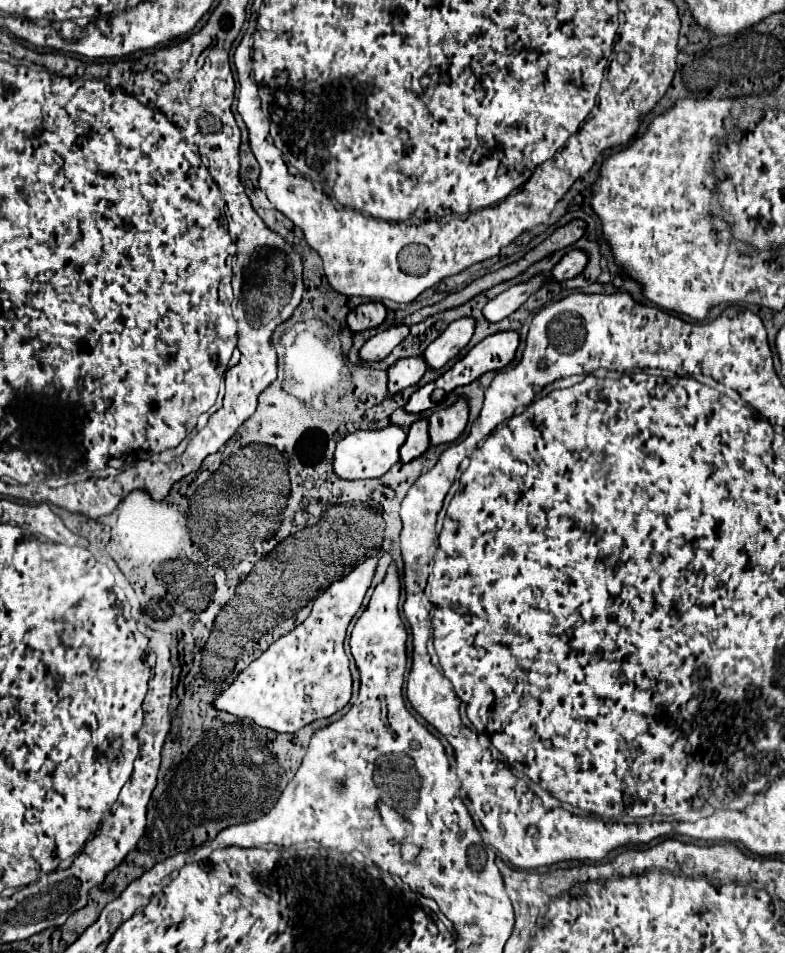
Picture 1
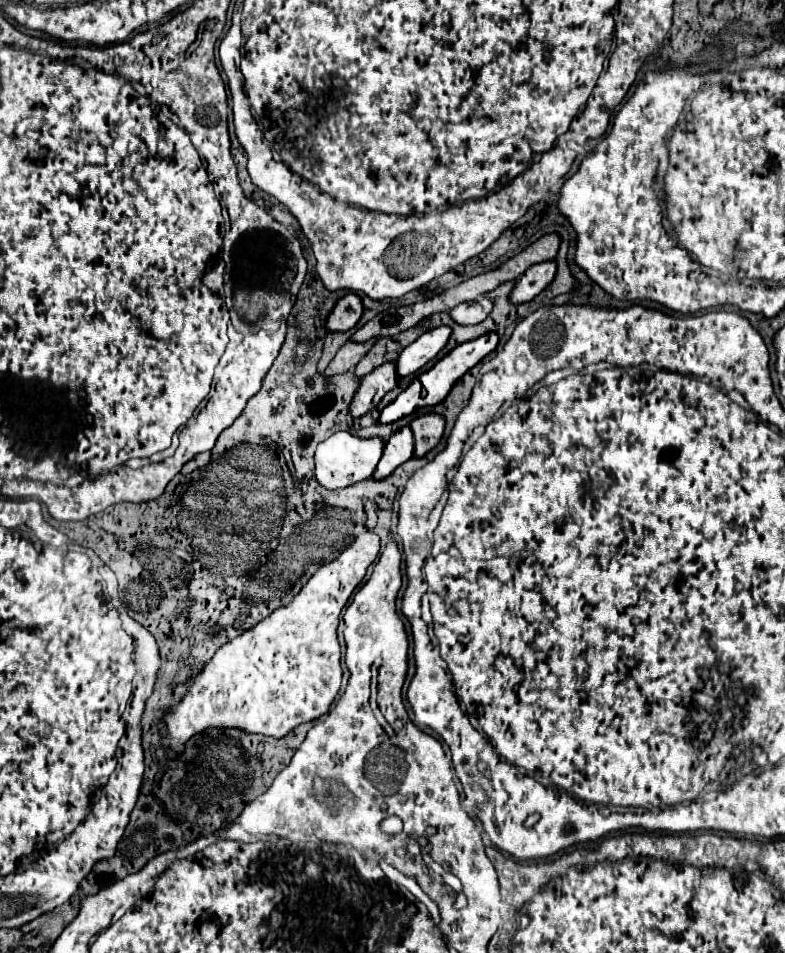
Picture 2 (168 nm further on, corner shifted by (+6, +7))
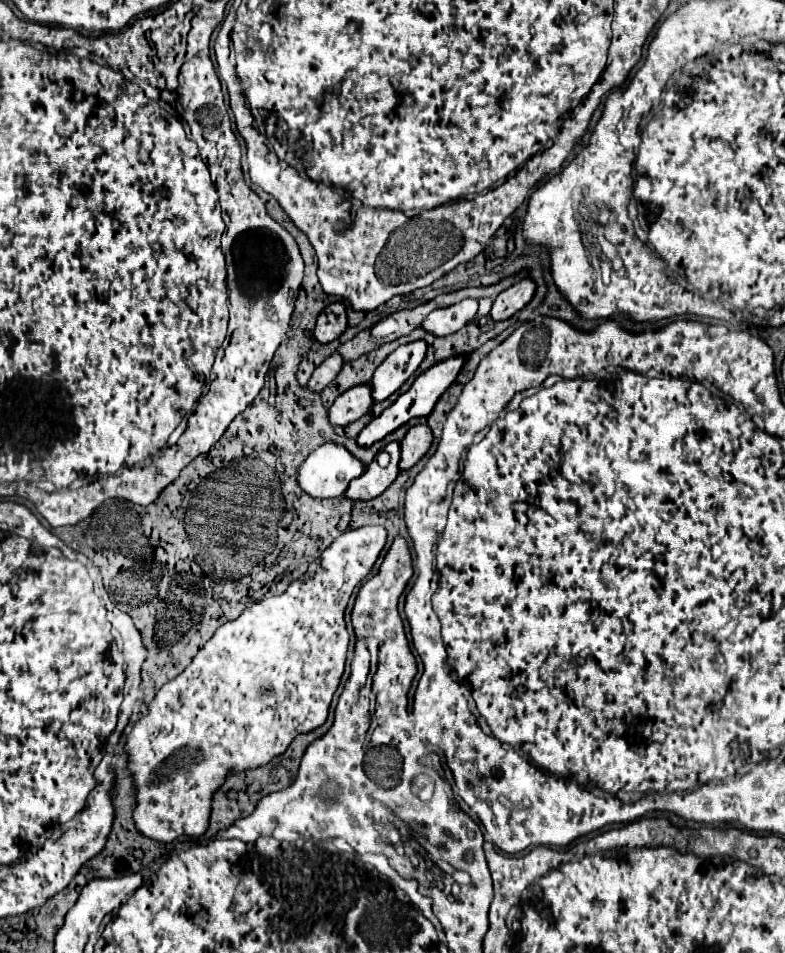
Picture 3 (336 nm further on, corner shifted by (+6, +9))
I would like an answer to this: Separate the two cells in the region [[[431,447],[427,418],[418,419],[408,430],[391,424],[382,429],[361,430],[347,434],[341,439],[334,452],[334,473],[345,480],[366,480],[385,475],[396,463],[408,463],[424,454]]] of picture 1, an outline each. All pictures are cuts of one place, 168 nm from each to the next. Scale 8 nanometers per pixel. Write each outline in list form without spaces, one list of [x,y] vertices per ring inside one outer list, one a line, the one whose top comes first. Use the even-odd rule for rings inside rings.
[[[427,418],[418,419],[407,430],[407,439],[400,449],[400,462],[408,463],[424,454],[431,447]]]
[[[391,424],[382,429],[361,430],[347,434],[341,439],[334,452],[334,473],[345,480],[366,480],[385,475],[390,468],[400,462],[400,449],[407,439],[407,430]]]

